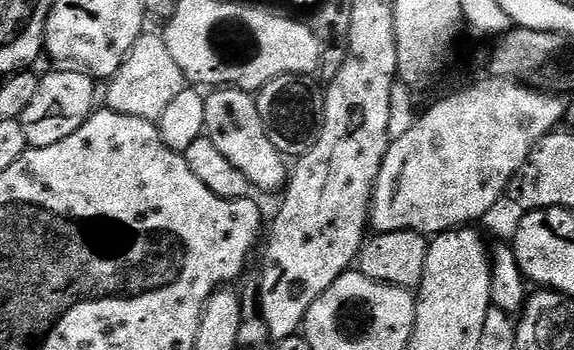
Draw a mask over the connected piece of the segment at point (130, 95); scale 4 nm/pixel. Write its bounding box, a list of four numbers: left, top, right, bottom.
[105,32,188,122]

